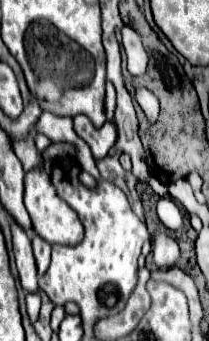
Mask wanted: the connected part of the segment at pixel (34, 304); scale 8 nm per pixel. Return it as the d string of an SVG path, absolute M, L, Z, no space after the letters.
M28 293L26 295L26 307L28 307L28 317L30 317L32 325L34 325L36 319L38 319L38 313L40 313L40 295Z

